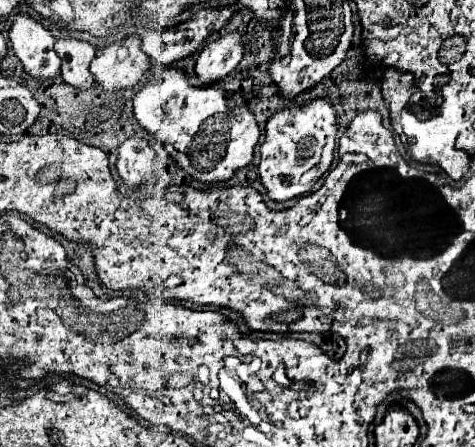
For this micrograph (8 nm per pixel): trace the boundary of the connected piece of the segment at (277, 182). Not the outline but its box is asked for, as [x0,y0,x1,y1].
[259,98,335,202]

